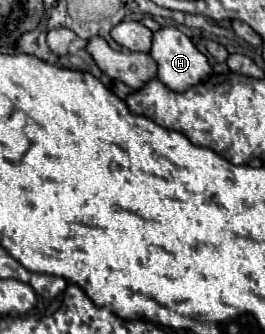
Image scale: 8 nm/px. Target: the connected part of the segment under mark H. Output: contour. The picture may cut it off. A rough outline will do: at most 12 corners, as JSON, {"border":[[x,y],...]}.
{"border":[[175,27],[153,35],[157,79],[187,91],[213,73],[207,57]]}

